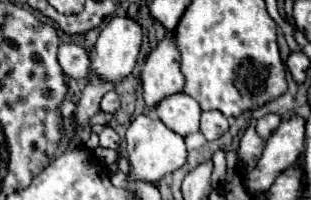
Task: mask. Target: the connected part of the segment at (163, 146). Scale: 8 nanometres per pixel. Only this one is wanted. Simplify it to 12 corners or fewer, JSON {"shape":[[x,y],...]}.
{"shape":[[157,114],[125,134],[127,182],[159,182],[185,164],[179,134]]}

